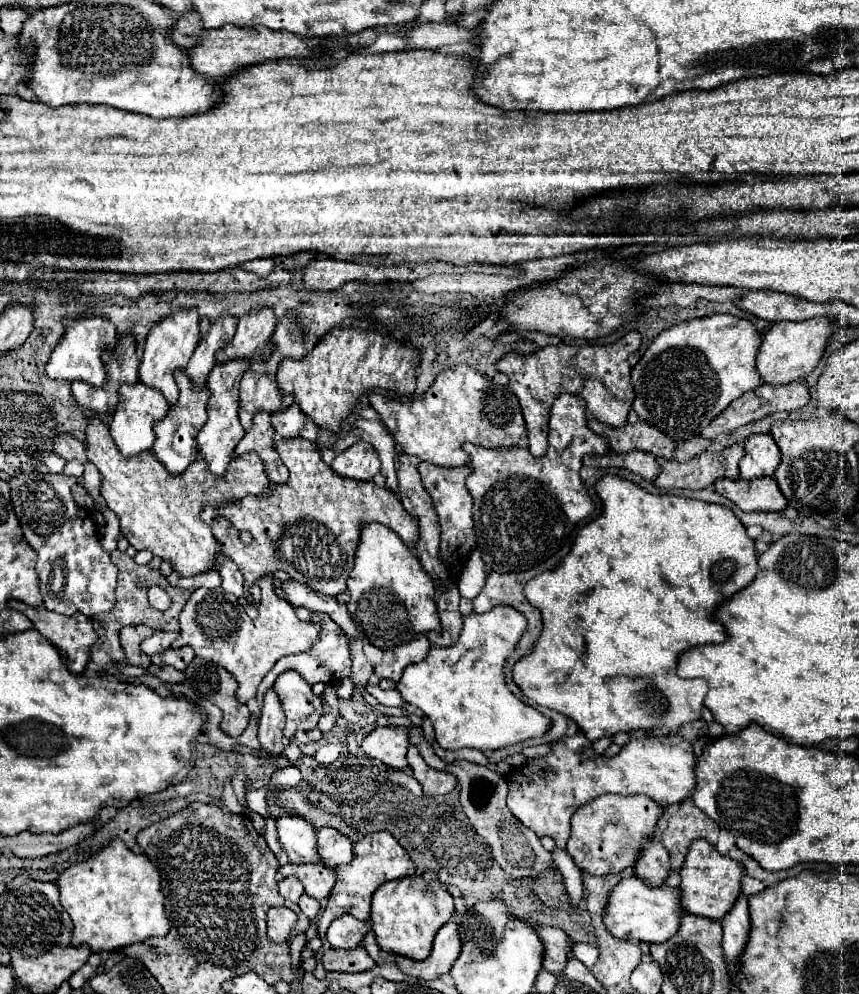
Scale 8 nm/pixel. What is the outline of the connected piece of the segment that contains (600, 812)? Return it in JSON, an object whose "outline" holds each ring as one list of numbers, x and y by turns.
{"outline":[[600,795,572,815,572,835,566,851,574,863,590,875,622,873,624,869,636,865,646,839,656,833,662,813,664,807,648,795]]}

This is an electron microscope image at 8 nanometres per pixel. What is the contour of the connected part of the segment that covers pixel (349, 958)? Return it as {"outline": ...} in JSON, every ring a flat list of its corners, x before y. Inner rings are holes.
{"outline":[[364,947,356,949,328,949,322,957,326,971,344,971,344,973,360,973,374,967,374,959,368,955]]}

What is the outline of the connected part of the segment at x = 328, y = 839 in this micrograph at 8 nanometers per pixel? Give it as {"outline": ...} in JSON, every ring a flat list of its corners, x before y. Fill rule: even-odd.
{"outline":[[320,829,316,837,316,851,320,853,320,861,326,867,334,869,342,863,352,861,352,841,336,829]]}

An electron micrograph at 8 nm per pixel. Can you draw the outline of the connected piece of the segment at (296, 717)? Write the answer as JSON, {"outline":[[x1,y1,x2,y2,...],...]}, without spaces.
{"outline":[[284,671,274,681,274,691,282,701,286,715,284,737,292,737,294,731,310,731,322,717,322,703,312,693,310,685,296,671]]}

